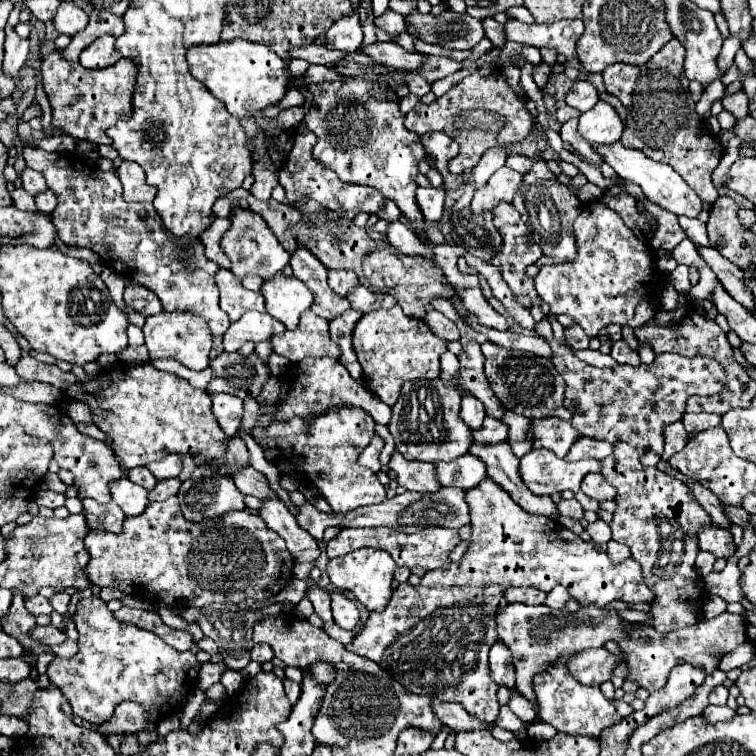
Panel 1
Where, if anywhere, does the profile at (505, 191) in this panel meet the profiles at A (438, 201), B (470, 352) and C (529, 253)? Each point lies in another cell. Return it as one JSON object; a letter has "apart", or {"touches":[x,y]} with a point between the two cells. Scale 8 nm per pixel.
{"A":"apart","B":"apart","C":{"touches":[500,203]}}

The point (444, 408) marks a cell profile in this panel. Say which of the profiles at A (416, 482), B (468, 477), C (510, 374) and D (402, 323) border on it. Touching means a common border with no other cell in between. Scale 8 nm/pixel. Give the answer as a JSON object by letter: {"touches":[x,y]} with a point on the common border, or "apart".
{"A":{"touches":[416,460]},"B":{"touches":[452,459]},"C":"apart","D":{"touches":[411,379]}}

